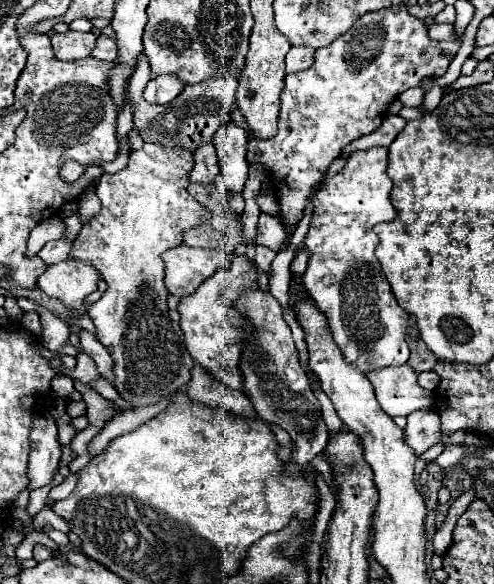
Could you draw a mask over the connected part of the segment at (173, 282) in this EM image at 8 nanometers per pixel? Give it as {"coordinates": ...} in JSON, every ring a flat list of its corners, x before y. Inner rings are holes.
{"coordinates":[[180,245,163,254,165,260,165,286,169,294,179,298,193,294,201,282,220,268,227,268,231,256,221,254,219,250,205,250]]}

